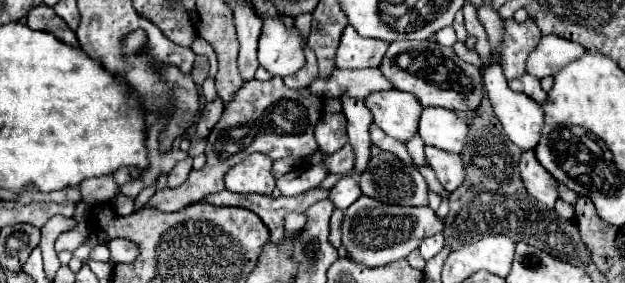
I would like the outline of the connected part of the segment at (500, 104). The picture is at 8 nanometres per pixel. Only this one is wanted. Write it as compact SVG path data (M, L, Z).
M492 61L490 65L486 65L482 69L482 81L484 81L484 93L490 99L494 115L502 123L508 139L512 143L516 143L520 149L534 149L538 145L538 137L540 137L540 131L542 131L542 107L534 99L526 97L524 93L512 91L508 87L506 77L504 77L504 73L502 73L502 69L496 61Z

